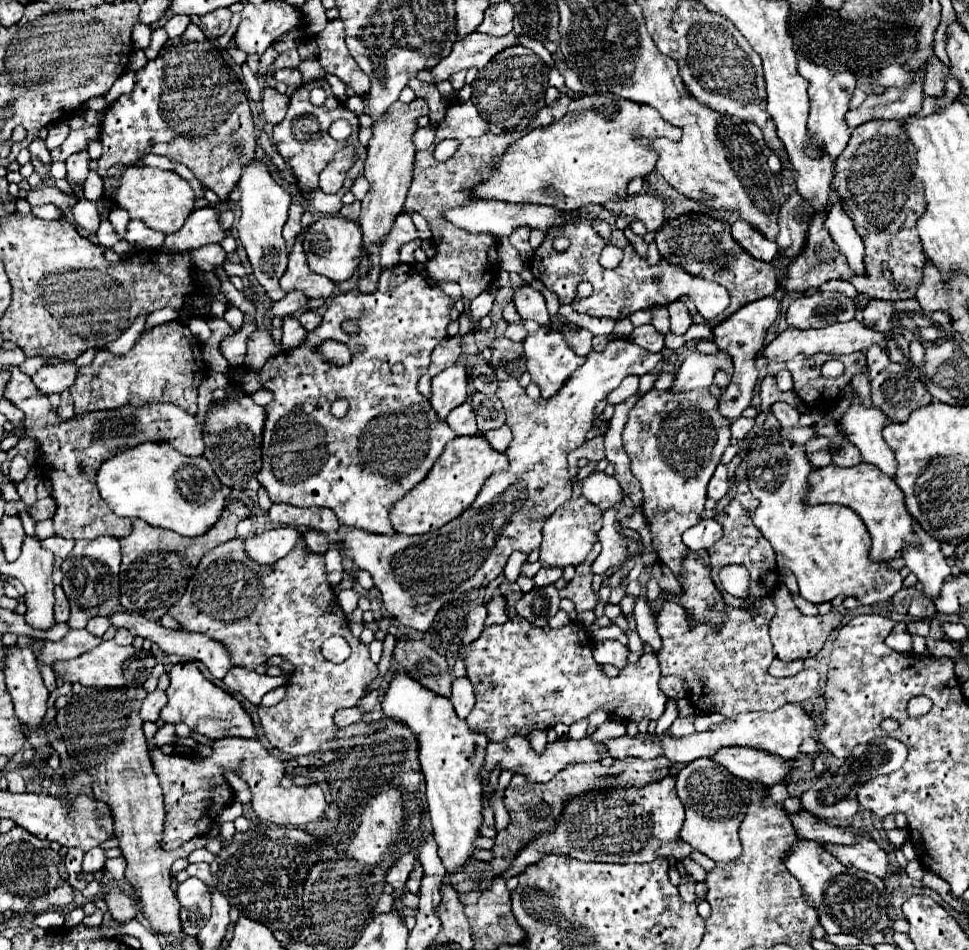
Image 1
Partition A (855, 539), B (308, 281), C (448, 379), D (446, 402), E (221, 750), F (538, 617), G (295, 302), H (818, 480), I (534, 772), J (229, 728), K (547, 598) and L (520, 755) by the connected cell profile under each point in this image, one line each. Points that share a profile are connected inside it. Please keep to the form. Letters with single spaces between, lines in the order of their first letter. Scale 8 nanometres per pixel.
A
B
C D
E
F K
G
H
I L
J

